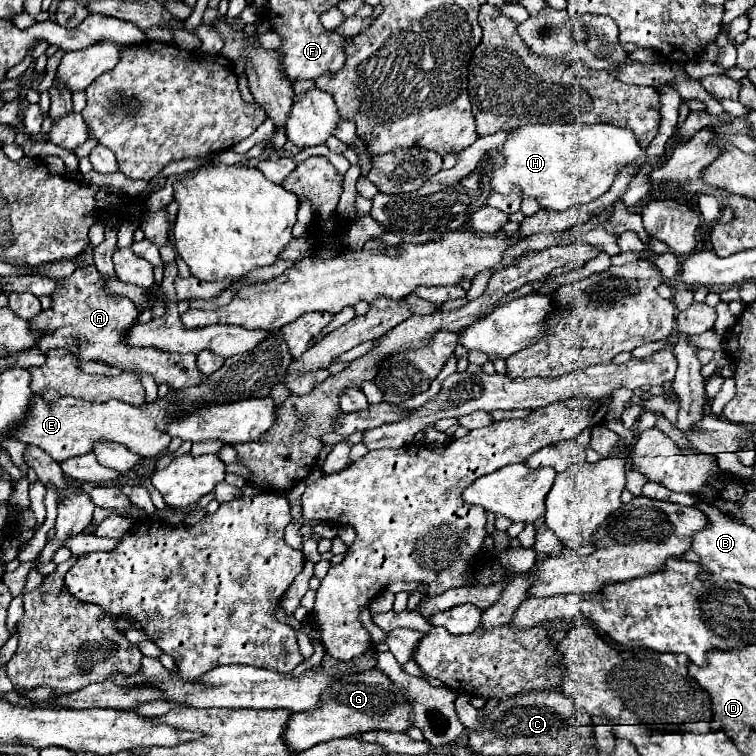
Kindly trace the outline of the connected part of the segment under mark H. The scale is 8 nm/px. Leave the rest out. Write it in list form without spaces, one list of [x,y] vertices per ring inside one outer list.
[[[527,124],[507,132],[507,140],[499,152],[503,156],[503,164],[493,168],[491,188],[499,194],[511,194],[517,186],[521,190],[521,198],[535,198],[541,208],[561,212],[579,204],[587,204],[609,190],[617,170],[625,162],[633,162],[643,156],[643,148],[633,140],[631,132],[625,128],[617,128],[611,124]]]

